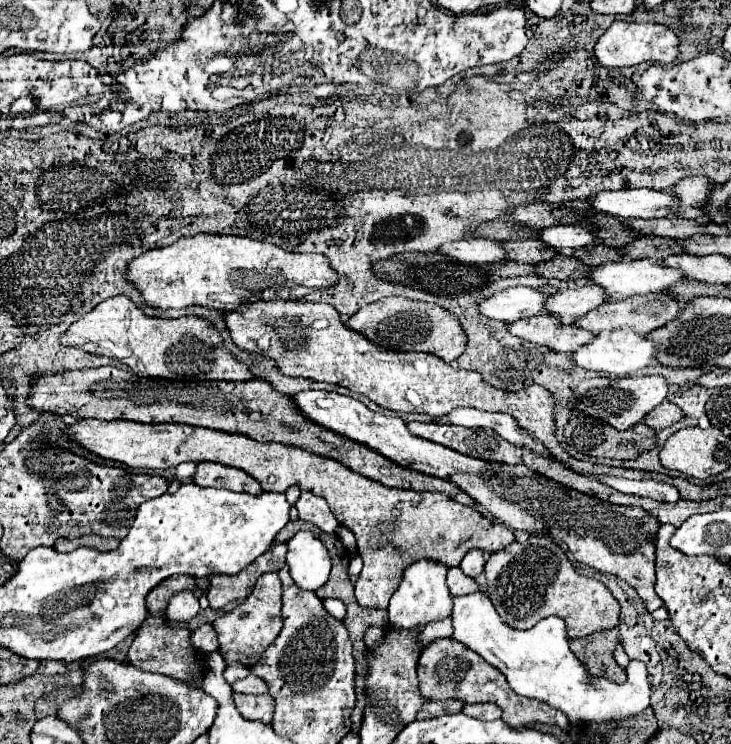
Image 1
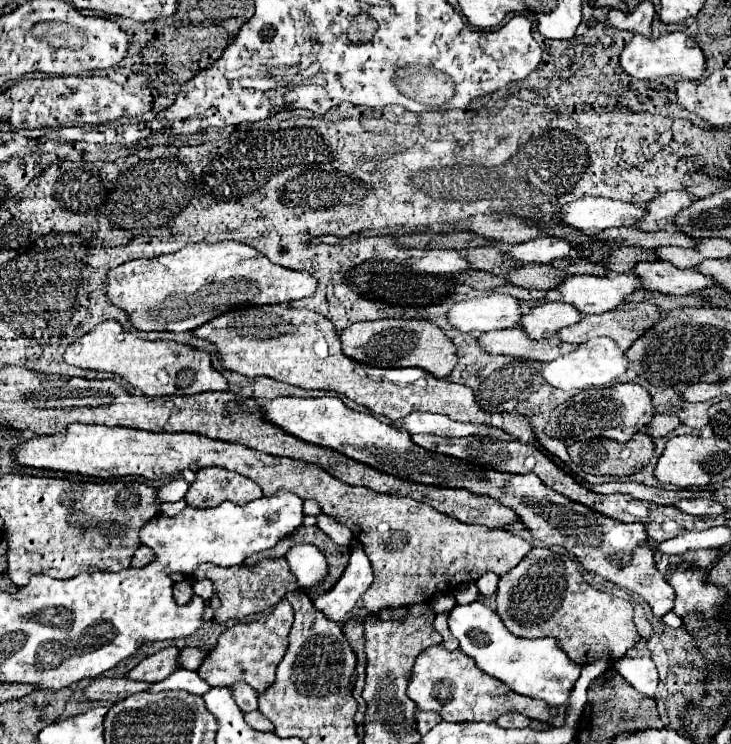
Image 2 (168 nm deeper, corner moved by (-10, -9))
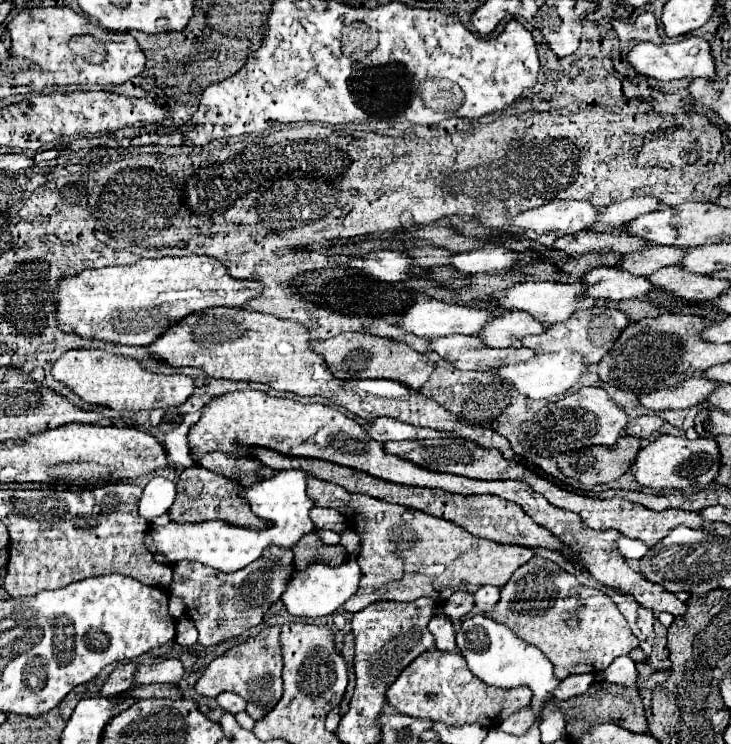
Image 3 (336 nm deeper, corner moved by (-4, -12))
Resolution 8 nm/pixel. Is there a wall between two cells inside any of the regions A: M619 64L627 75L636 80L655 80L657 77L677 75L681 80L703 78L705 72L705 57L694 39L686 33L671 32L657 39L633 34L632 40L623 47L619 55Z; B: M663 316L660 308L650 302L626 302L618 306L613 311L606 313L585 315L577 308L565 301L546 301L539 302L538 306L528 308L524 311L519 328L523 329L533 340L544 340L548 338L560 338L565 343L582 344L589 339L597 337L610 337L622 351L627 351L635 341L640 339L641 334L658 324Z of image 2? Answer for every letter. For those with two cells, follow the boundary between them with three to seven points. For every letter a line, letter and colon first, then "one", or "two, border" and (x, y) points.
A: one
B: two, border (585, 316), (574, 324), (562, 328), (557, 334), (558, 336)

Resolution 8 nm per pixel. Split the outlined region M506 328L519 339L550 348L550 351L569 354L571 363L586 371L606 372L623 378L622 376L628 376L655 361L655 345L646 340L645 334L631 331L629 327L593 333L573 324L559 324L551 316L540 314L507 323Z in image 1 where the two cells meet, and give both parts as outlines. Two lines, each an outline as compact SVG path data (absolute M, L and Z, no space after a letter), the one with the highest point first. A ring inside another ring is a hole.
M543 314L507 323L506 328L511 335L519 339L566 354L587 344L595 335L573 324L559 324L556 319Z
M629 327L595 333L591 341L570 352L571 363L586 371L606 372L612 376L628 376L655 361L655 345L646 340L645 334L631 331Z

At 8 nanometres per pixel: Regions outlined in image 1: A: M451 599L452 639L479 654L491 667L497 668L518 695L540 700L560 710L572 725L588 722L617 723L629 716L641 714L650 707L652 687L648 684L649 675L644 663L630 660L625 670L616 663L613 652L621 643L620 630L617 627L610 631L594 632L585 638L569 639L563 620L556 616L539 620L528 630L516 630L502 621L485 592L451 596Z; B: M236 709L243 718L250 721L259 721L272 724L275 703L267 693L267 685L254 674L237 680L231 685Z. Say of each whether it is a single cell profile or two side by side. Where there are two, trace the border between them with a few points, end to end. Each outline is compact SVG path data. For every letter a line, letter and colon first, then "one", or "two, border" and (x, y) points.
A: two, border (569, 639), (569, 649), (591, 675), (622, 683), (626, 678), (625, 670)
B: two, border (233, 693), (250, 694), (266, 693)

